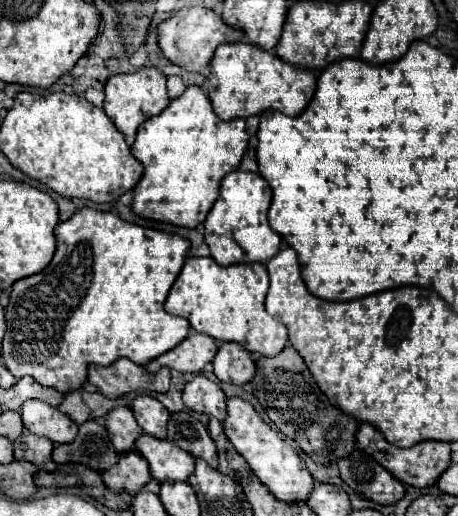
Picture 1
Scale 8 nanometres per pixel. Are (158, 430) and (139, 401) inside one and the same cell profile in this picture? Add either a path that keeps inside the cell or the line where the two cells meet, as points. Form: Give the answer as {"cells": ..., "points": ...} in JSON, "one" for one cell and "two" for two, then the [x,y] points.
{"cells":"one","points":[[147,415]]}

